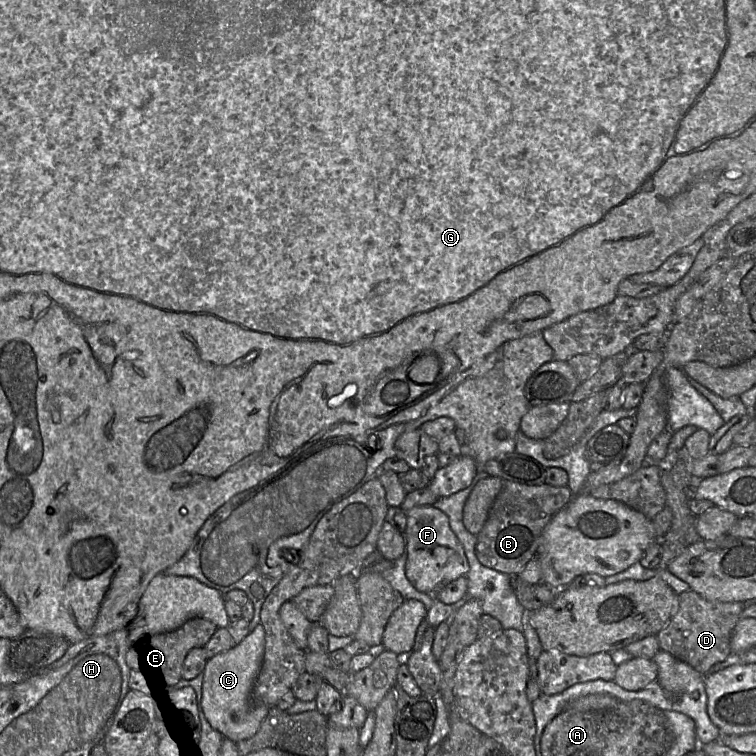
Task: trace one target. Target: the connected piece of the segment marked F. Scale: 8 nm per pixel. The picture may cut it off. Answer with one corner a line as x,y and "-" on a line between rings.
433,505
417,506
407,514
404,532
407,561
407,579
420,592
435,595
450,582
465,576
469,563
462,544
452,531
448,516

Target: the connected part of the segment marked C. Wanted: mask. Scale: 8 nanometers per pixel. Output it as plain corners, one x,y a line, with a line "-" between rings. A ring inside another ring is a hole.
258,624
234,648
208,659
203,671
202,707
209,723
225,738
237,743
254,736
270,708
253,705
250,697
265,651
265,629

